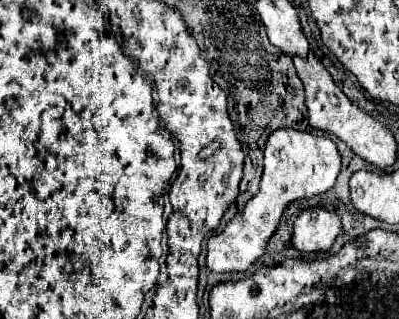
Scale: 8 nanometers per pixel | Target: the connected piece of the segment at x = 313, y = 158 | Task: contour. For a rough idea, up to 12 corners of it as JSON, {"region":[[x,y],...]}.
{"region":[[279,128],[259,192],[207,242],[211,272],[247,272],[285,208],[335,186],[327,136]]}

